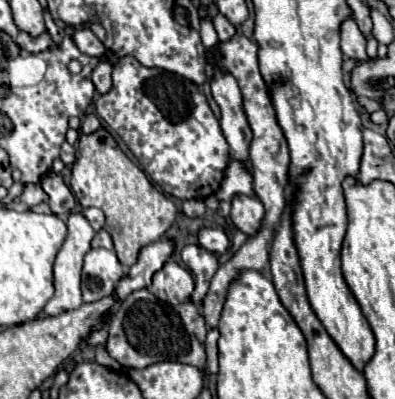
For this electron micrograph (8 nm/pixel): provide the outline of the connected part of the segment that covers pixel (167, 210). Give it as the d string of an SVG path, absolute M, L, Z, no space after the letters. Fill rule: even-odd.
M98 128L88 136L78 140L78 158L72 166L70 190L82 208L96 206L106 214L106 230L114 240L114 250L122 266L130 268L138 258L138 252L160 240L162 234L174 224L176 206L174 202L160 192L148 176L120 150L118 142L106 128Z

